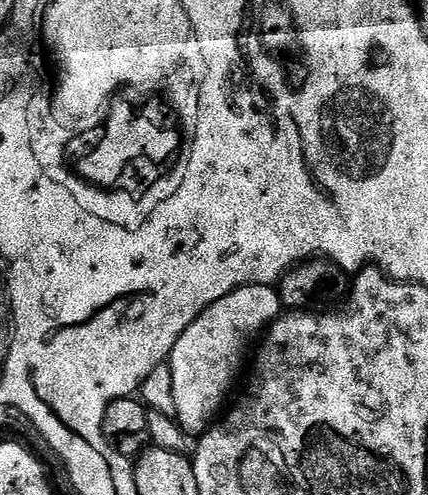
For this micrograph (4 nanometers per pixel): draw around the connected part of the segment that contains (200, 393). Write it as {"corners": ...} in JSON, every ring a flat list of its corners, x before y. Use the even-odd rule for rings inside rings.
{"corners":[[241,286,228,292,228,296,216,300,216,304,207,308,195,322,188,324,180,340,176,340,168,359,172,372,172,400,176,400,176,421,187,436,201,436,210,429,216,415,227,405,231,397,230,389,233,388,234,381,242,370,242,361,245,360,246,353,248,358,255,343,265,335,276,319,282,317,283,313,284,307,274,286]]}

